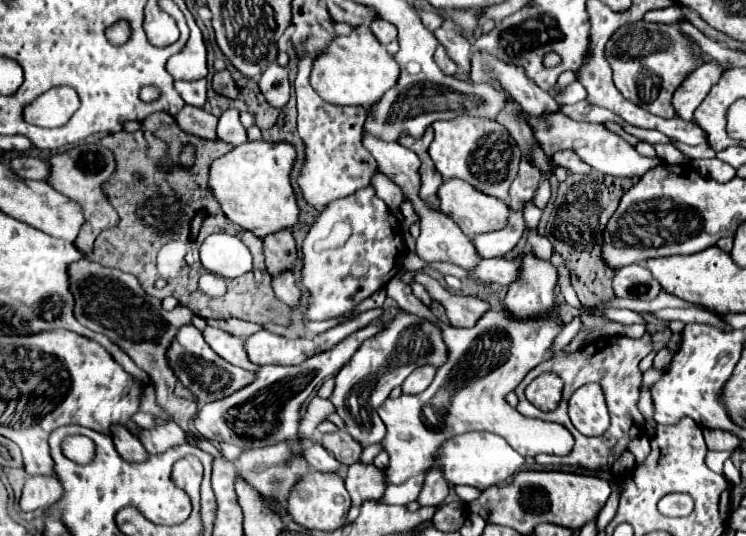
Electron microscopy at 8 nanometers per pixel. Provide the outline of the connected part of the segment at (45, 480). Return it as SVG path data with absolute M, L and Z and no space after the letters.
M34 475L32 485L28 485L22 491L20 507L22 511L36 511L36 509L46 509L52 503L56 503L62 495L60 481L52 475Z

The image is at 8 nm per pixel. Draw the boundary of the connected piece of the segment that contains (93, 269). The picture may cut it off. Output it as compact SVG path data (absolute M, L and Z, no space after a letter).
M82 257L76 263L68 265L68 279L70 279L70 291L76 299L74 305L74 317L78 323L84 327L106 335L112 343L120 345L120 349L142 369L148 373L154 391L156 391L156 403L188 433L190 445L196 445L196 437L189 429L190 419L196 415L196 401L188 399L178 399L174 397L174 385L176 385L176 375L166 363L166 349L170 341L174 339L176 331L182 325L188 325L192 319L192 311L188 307L176 305L172 311L166 311L160 303L160 299L150 297L144 293L140 283L136 281L134 275L102 267L100 263L94 263L86 257Z

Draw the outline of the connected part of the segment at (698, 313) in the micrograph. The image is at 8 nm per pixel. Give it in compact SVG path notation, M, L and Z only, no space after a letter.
M662 309L654 315L660 319L666 319L666 321L678 319L682 323L708 323L708 325L716 325L724 331L730 331L730 327L726 323L722 323L716 315L712 315L710 311L704 311L704 309Z

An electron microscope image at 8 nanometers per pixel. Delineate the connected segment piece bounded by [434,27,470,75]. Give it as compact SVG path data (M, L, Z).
M440 27L434 31L434 37L444 45L448 51L448 57L462 69L464 75L468 75L468 59L470 59L470 43L464 35L456 33L450 27Z

